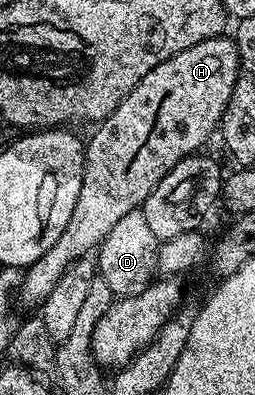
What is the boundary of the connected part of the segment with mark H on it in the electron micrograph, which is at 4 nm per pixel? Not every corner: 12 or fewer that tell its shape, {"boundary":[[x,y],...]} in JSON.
{"boundary":[[234,38],[145,73],[85,143],[61,237],[22,272],[38,308],[222,124]]}

